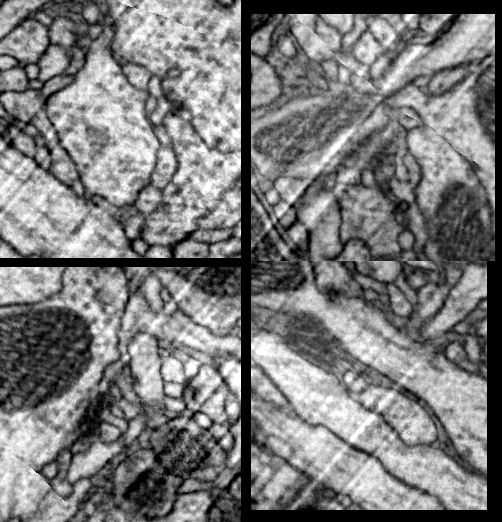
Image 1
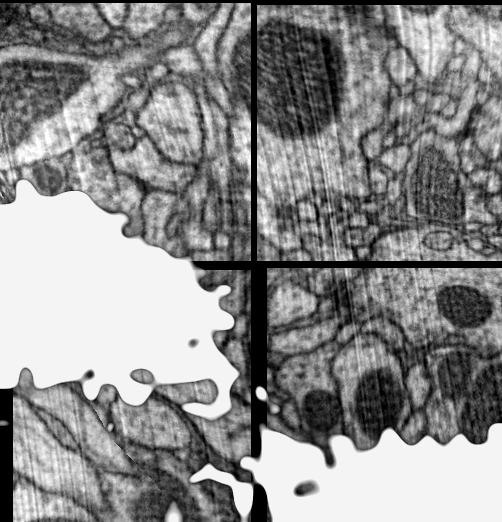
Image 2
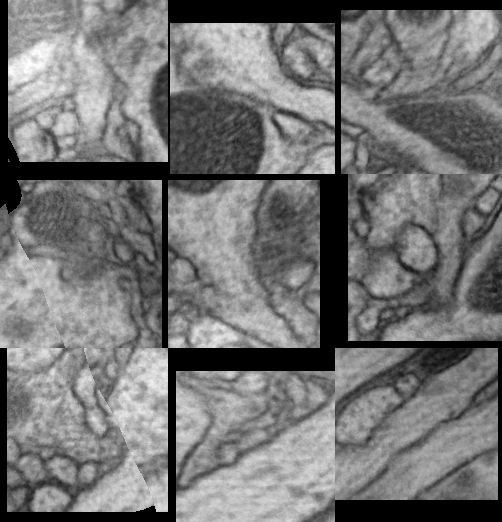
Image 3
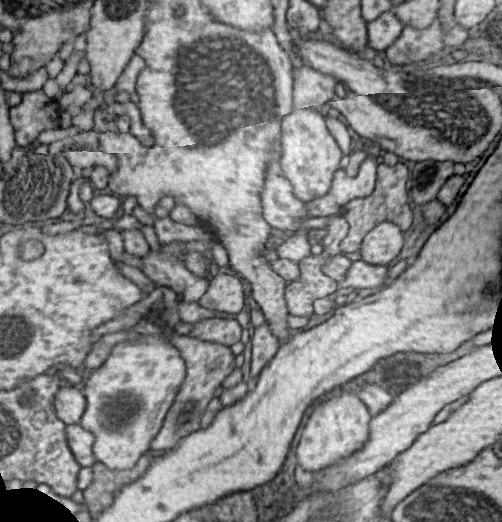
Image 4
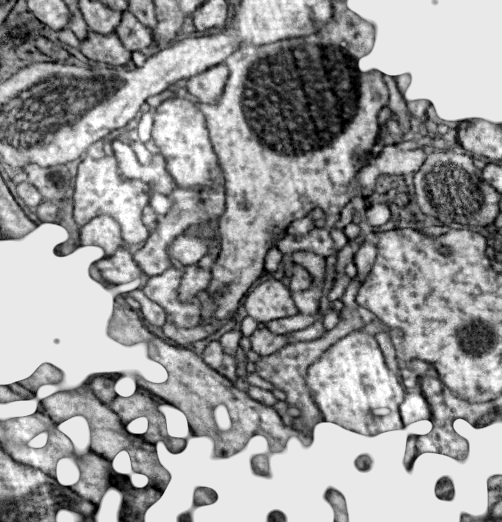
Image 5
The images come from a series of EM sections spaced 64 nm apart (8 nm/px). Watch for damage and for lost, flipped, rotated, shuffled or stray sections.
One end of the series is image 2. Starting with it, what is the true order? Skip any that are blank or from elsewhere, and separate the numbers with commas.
2, 4, 5, 3, 1

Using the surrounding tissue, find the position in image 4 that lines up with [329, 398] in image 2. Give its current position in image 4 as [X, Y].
[180, 400]

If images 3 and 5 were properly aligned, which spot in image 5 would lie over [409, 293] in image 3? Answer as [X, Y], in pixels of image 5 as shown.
[110, 280]

